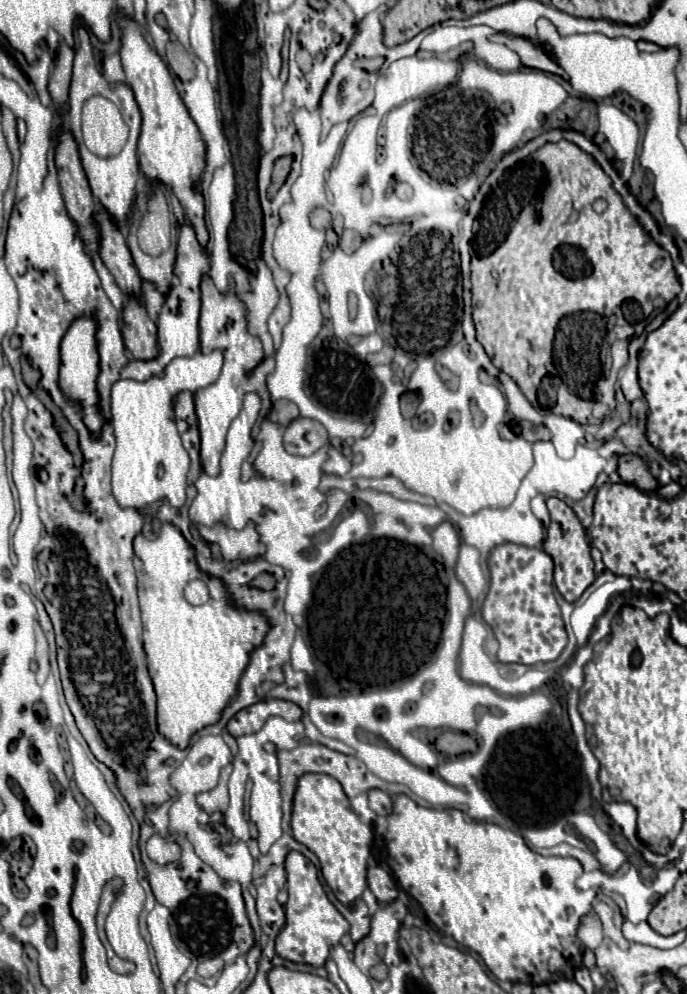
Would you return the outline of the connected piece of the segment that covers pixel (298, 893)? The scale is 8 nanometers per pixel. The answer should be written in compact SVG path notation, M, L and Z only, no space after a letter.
M290 851L286 857L288 873L288 901L286 901L286 925L276 937L276 953L292 963L304 963L312 967L322 967L332 947L350 931L350 923L338 913L338 909L326 897L324 887L318 881L316 867L298 851Z

